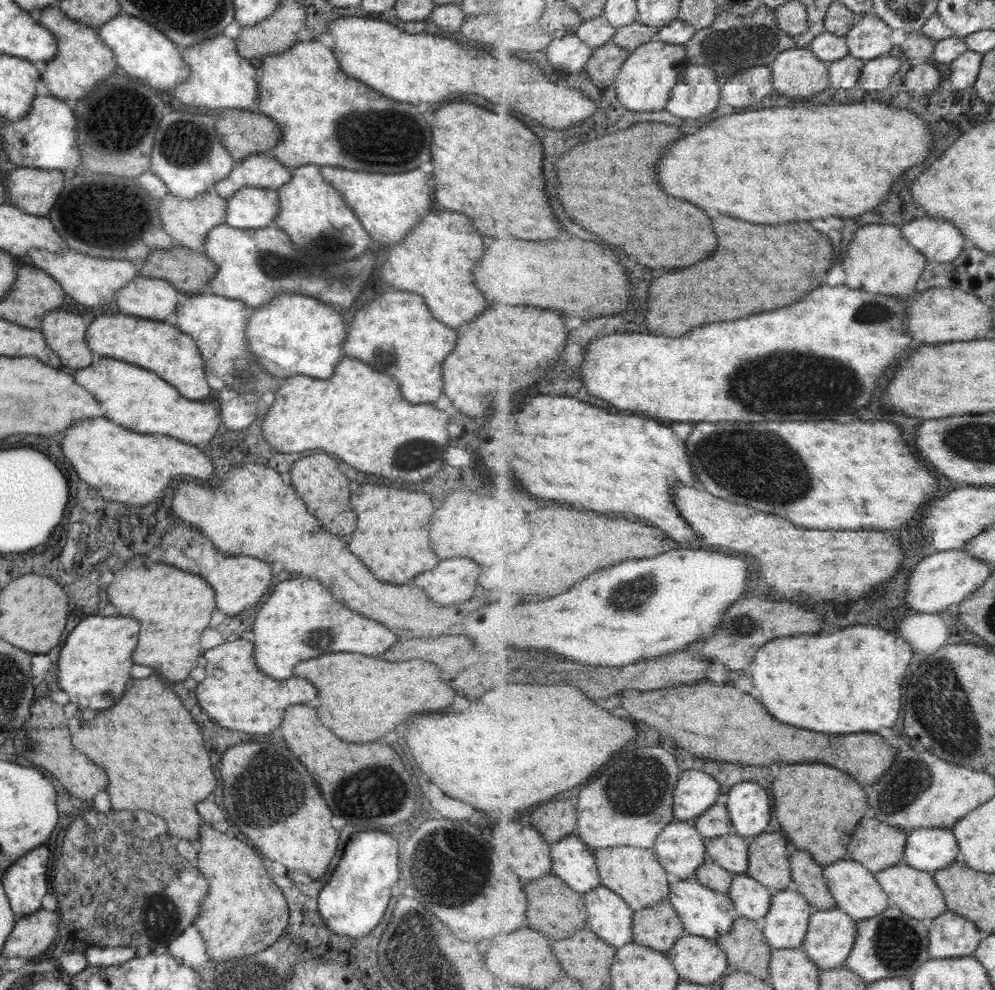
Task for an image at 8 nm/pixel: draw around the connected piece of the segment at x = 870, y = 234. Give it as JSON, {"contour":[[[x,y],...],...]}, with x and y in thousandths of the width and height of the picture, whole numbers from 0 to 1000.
{"contour":[[[873,226],[861,232],[859,242],[851,255],[847,271],[851,275],[851,289],[861,293],[869,293],[875,297],[890,297],[897,300],[906,299],[906,303],[914,303],[923,295],[923,285],[928,273],[931,272],[933,261],[918,251],[902,228],[895,226]]]}

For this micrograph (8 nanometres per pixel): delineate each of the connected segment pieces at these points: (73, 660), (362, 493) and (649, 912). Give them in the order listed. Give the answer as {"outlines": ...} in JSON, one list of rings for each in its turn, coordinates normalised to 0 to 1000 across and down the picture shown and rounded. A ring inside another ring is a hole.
{"outlines":[[[[110,622],[110,624],[83,624],[67,642],[59,667],[57,667],[57,691],[69,701],[69,709],[83,715],[104,715],[104,709],[95,709],[99,705],[110,705],[106,713],[114,713],[130,689],[130,677],[134,673],[132,661],[138,648],[140,630],[134,624],[126,622]]],[[[365,489],[353,499],[353,513],[359,519],[359,535],[349,554],[375,578],[379,586],[405,590],[441,568],[431,554],[431,523],[435,519],[431,499],[411,499],[407,495]]],[[[672,910],[638,921],[636,953],[672,962],[686,943],[687,932]]]]}

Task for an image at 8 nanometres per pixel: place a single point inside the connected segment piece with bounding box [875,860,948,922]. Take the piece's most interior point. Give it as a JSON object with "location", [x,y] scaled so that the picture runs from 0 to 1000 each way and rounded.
{"location":[920,900]}

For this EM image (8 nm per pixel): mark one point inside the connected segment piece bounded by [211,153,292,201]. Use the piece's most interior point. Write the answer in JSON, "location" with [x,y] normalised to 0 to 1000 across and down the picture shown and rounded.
{"location":[260,172]}

